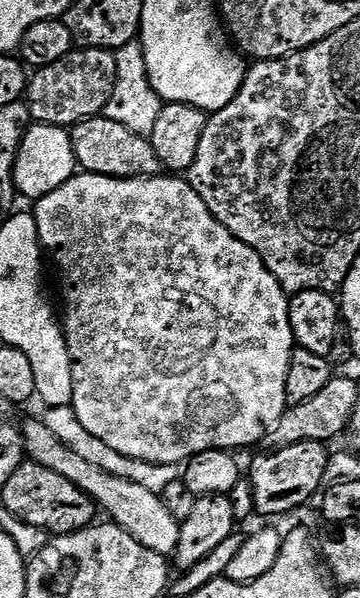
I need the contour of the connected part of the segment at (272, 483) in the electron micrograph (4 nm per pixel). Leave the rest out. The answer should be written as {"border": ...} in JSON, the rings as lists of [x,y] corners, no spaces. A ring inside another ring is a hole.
{"border":[[[301,441],[297,445],[268,450],[268,455],[257,456],[251,463],[249,474],[255,500],[275,499],[283,515],[305,506],[315,494],[315,498],[320,494],[324,486],[323,478],[327,475],[327,449],[321,443]]]}

